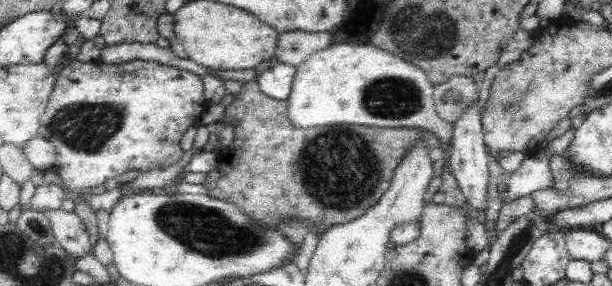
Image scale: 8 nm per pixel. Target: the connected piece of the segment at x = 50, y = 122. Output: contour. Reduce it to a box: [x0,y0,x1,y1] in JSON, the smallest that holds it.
[39,60,209,246]

